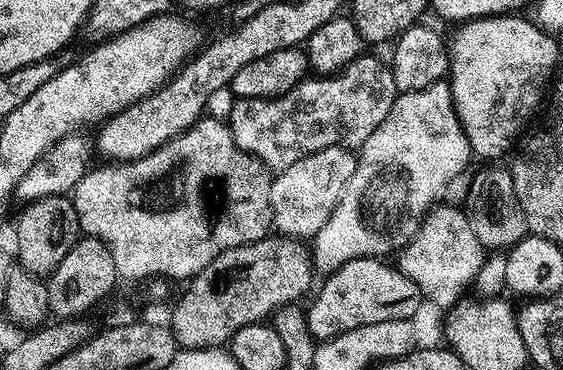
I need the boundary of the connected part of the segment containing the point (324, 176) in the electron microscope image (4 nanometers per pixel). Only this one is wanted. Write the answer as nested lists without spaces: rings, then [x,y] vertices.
[[[326,148],[292,162],[272,179],[273,227],[283,236],[312,238],[328,222],[342,191],[356,170],[356,156],[349,148]]]

